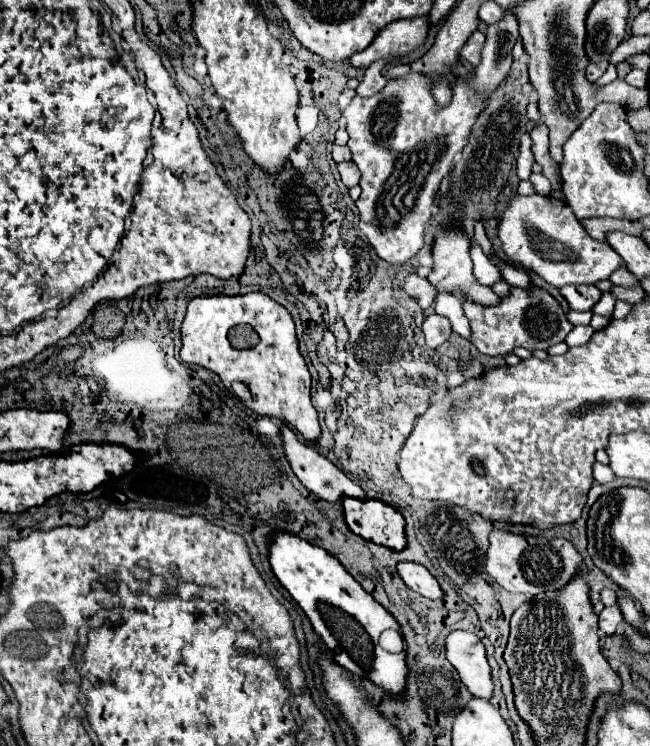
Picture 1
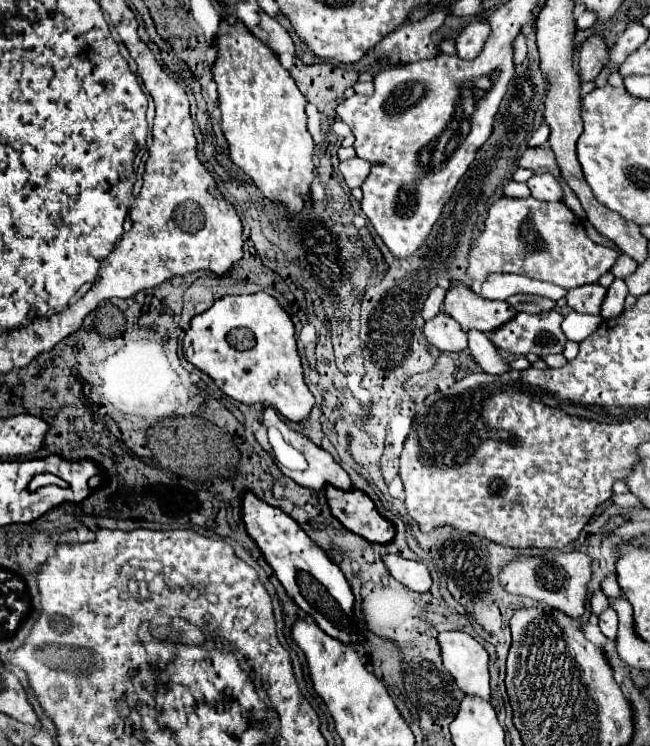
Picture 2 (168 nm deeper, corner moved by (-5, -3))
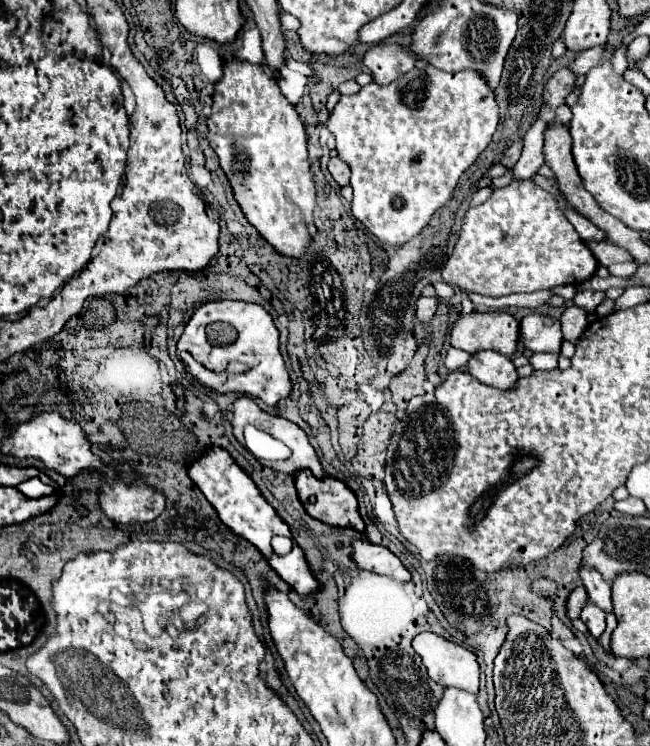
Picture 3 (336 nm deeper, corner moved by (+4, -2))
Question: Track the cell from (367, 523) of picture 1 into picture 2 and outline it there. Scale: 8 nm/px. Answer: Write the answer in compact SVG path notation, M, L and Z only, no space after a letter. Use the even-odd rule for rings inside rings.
M327 485L325 499L331 515L339 519L339 523L351 533L361 535L373 543L389 543L393 539L393 525L377 513L373 501L363 491L343 491Z

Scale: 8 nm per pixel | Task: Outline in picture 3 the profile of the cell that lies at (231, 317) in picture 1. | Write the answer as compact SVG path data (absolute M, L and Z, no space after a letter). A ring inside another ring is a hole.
M212 300L202 304L184 328L178 340L178 350L192 354L208 370L224 370L230 362L244 366L242 372L230 372L228 380L216 392L240 392L250 398L258 398L268 406L278 406L292 392L292 382L280 354L280 332L274 326L272 316L254 302L242 300ZM210 326L210 340L206 328Z

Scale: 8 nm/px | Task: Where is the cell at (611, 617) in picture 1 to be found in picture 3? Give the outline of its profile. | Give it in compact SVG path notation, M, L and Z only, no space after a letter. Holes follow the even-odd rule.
M588 602L580 614L582 622L588 626L590 634L598 640L606 628L606 614L602 610L598 610L598 606L594 606L592 602Z

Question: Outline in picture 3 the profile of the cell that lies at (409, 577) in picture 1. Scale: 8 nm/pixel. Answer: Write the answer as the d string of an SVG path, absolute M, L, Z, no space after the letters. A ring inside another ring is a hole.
M354 540L352 542L352 558L358 564L358 568L390 576L392 580L400 582L410 582L412 574L404 568L404 564L394 556L388 548L370 544L366 540Z

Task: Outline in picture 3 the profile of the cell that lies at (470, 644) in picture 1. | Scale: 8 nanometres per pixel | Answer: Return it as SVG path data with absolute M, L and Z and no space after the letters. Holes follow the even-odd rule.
M434 632L418 634L412 646L420 654L430 678L436 684L444 688L456 686L460 690L478 694L480 670L474 652Z

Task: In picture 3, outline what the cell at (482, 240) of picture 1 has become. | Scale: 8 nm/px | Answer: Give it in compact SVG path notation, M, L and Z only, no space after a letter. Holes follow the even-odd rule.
M584 290L584 292L578 292L574 296L574 306L586 310L586 314L592 314L596 310L596 306L606 298L604 292L592 292L592 290Z

